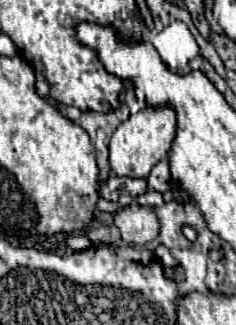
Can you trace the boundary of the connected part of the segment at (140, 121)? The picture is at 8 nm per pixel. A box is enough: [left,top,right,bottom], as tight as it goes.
[109,106,177,178]

